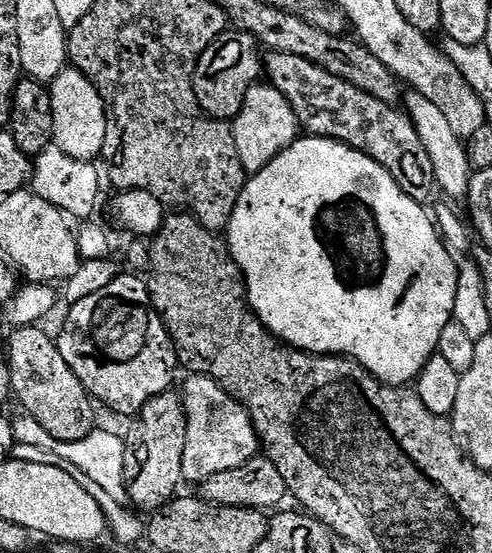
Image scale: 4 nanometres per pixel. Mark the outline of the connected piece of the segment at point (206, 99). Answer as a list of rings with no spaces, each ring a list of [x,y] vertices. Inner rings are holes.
[[[229,30],[222,33],[213,44],[206,46],[206,50],[196,60],[196,69],[192,75],[194,98],[198,98],[198,106],[202,106],[211,120],[231,122],[242,110],[246,94],[250,94],[261,76],[261,45],[250,34]]]

